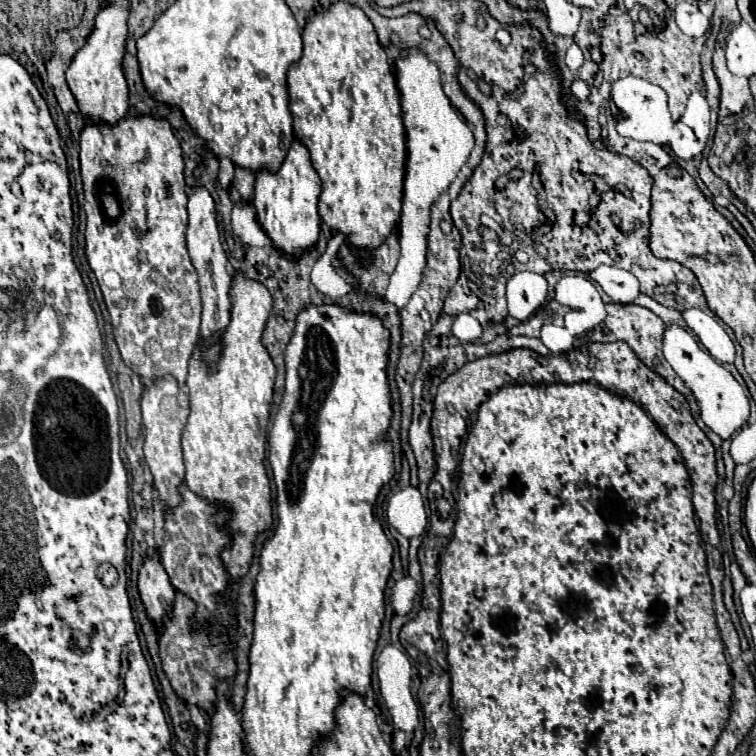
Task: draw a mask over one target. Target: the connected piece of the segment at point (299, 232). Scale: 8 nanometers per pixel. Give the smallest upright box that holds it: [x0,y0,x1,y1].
[254,138,322,254]

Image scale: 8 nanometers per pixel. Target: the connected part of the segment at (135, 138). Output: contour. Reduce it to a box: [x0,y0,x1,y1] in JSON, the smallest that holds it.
[80,116,202,386]

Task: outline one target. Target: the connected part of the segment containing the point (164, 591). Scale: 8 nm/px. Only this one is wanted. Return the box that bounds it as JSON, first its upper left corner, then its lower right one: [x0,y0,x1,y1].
[138,558,176,624]

